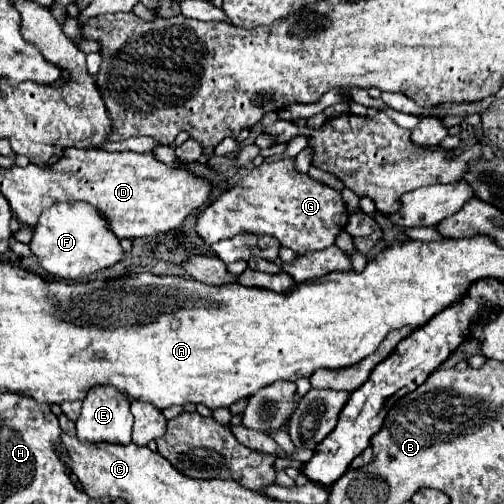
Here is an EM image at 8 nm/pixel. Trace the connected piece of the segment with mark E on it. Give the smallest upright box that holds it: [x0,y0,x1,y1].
[76,386,134,444]

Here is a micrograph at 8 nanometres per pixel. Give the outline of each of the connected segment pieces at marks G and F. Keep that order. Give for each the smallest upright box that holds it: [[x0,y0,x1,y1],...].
[[196,158,348,254],[30,202,124,280]]

